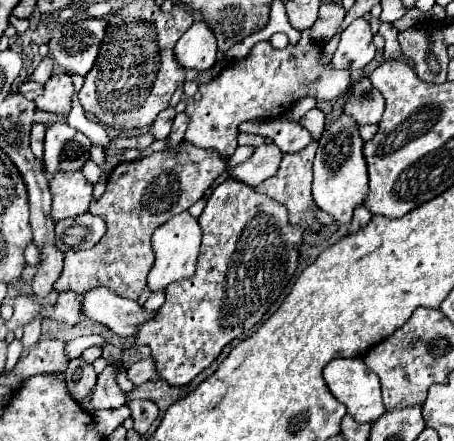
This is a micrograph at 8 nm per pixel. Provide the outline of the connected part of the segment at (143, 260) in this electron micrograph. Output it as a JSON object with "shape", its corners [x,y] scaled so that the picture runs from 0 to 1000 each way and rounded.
{"shape":[[[414,322],[401,327],[388,354],[379,345],[339,345],[313,363],[260,372],[238,399],[233,435],[198,458],[198,481],[233,503],[233,531],[198,567],[145,571],[141,612],[119,653],[128,662],[194,662],[211,649],[233,649],[273,676],[304,680],[339,599],[339,571],[330,562],[335,526],[383,485],[414,476],[493,385],[498,363],[476,340],[432,336]]]}

